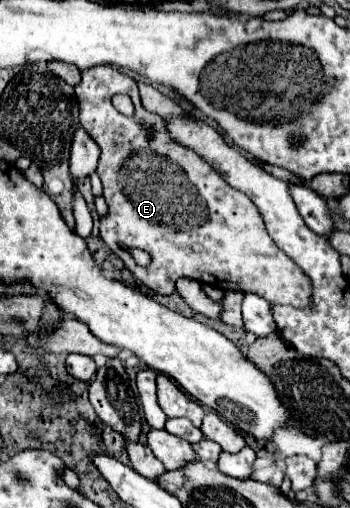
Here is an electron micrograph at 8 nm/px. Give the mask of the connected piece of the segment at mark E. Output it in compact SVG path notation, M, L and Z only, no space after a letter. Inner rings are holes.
M100 64L82 72L82 80L74 86L74 92L80 106L80 126L102 150L96 172L104 186L108 216L100 220L100 238L118 258L122 258L126 268L136 278L162 296L170 296L174 292L174 282L180 276L188 276L222 290L258 294L270 304L290 304L302 310L312 306L312 282L302 272L302 268L296 266L294 260L268 236L256 204L252 204L244 192L226 184L212 166L196 156L196 152L170 140L164 128L164 120L158 114L150 114L142 108L138 86L132 76L114 68L112 64ZM120 92L132 98L134 116L124 116L112 106L112 96ZM130 248L146 250L152 256L152 264L148 268L140 268L132 260Z

